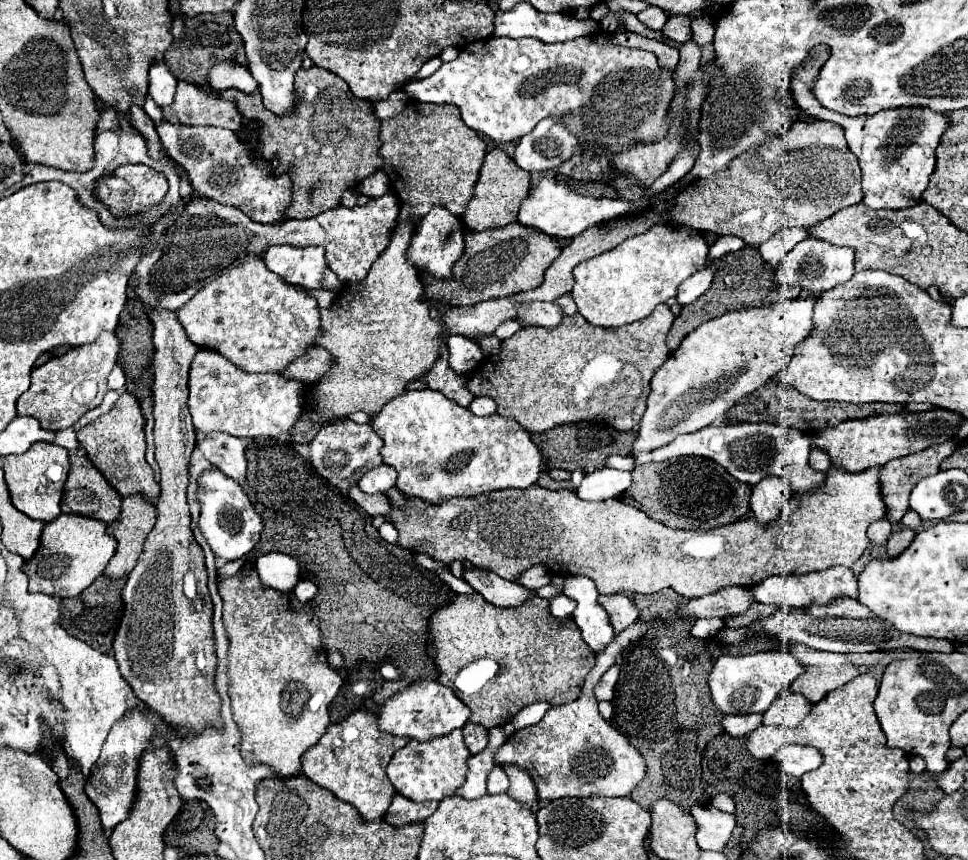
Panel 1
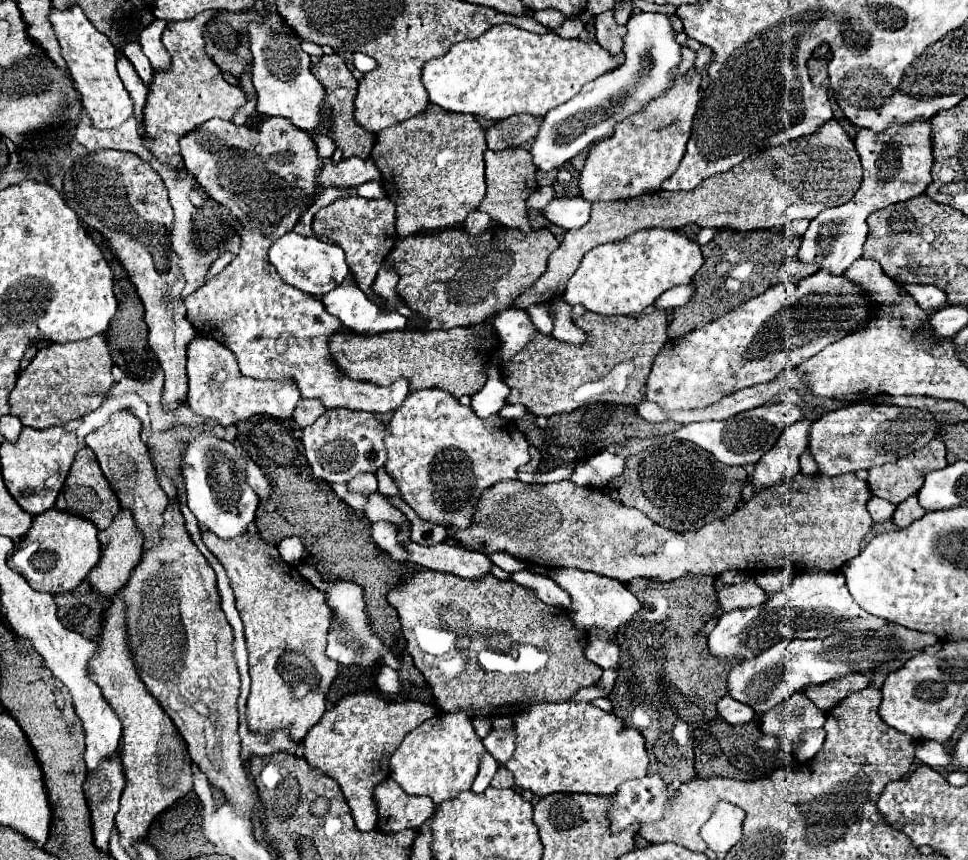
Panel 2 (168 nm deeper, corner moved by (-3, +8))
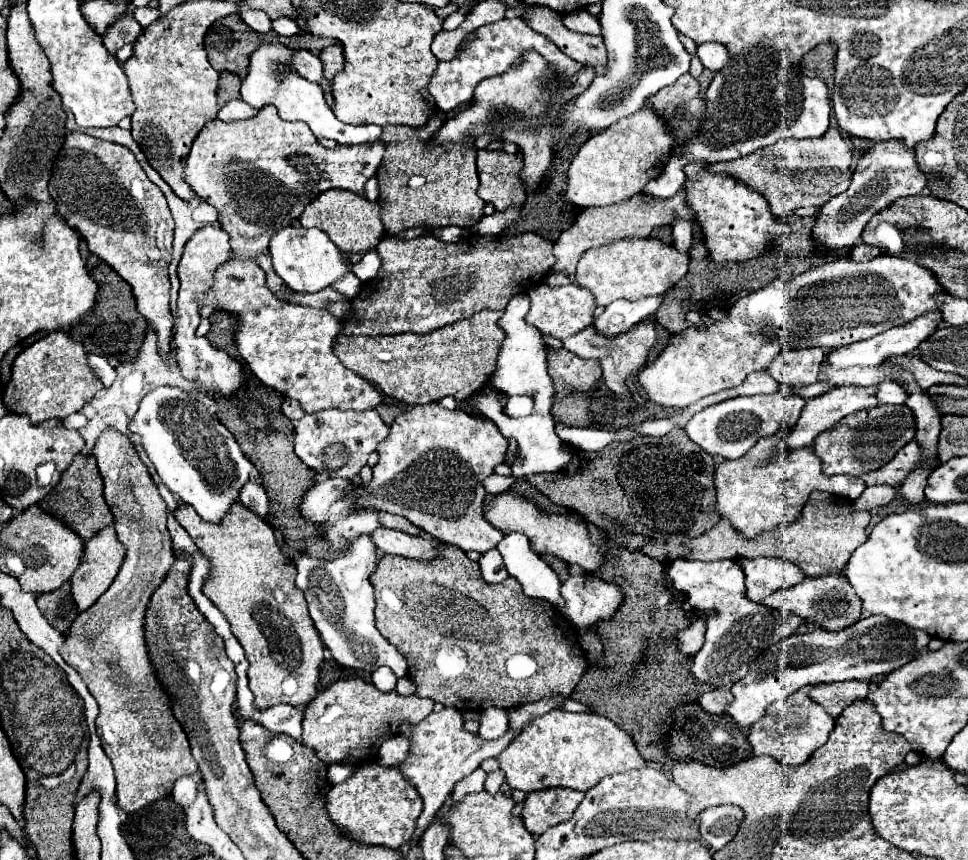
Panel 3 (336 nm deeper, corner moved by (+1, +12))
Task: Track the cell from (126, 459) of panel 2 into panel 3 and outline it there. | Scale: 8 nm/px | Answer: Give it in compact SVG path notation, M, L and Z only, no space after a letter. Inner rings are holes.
M106 429L92 453L104 479L104 499L114 515L114 529L118 541L126 547L126 557L108 591L72 623L62 657L80 673L100 705L96 727L102 749L114 765L116 799L120 809L134 813L170 795L176 777L198 771L188 737L172 713L170 697L156 679L144 639L144 611L176 557L168 541L164 499L130 439L116 429Z

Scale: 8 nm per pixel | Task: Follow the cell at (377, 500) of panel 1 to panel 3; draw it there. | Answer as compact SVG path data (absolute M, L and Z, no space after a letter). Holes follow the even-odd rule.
M380 513L380 523L384 527L390 527L390 529L398 529L402 533L408 533L408 535L418 535L422 537L424 531L416 525L412 525L406 517L400 517L400 515L390 515L390 513Z

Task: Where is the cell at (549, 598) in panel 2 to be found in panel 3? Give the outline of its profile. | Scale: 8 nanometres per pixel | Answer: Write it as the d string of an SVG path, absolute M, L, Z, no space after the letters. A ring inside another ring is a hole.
M496 549L482 553L478 559L478 565L480 565L482 579L486 583L502 583L504 579L508 579L508 571L502 563L502 555Z

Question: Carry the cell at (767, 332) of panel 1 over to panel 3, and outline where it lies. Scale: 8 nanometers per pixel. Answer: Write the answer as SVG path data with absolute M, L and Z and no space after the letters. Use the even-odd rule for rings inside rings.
M880 255L872 261L856 263L848 257L842 257L840 261L818 265L794 279L776 279L768 287L748 293L734 303L724 321L716 321L710 327L688 327L686 331L672 335L668 347L658 355L658 359L638 373L638 381L646 389L648 397L658 405L688 407L706 395L738 387L752 371L768 369L772 359L786 347L802 349L816 345L828 351L870 339L896 325L906 325L926 313L940 311L940 305L934 301L934 295L938 293L944 293L944 289L932 271L908 259Z

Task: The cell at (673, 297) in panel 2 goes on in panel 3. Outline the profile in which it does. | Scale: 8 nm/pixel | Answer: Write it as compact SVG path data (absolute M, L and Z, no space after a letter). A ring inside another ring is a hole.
M646 297L640 301L614 301L594 321L596 333L614 337L618 333L630 331L636 323L654 315L662 305L662 297Z

